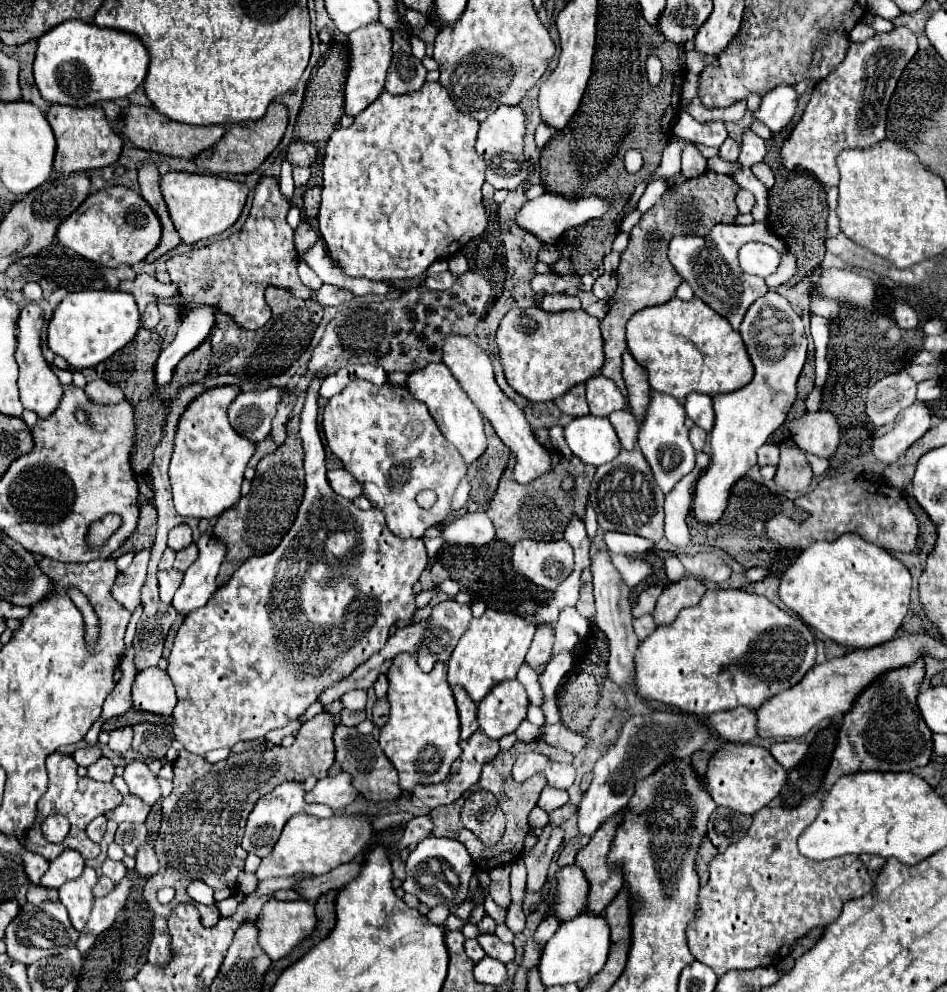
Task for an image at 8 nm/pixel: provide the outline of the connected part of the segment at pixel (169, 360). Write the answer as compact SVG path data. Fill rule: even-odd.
M199 306L185 312L175 340L159 354L155 366L155 380L159 388L171 382L173 368L179 364L179 360L185 358L195 348L199 348L199 344L203 344L203 340L209 338L211 330L215 328L215 321L215 309L210 306Z

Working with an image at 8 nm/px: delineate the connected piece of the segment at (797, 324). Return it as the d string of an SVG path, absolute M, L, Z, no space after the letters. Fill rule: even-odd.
M769 290L747 310L739 334L755 366L753 380L741 390L713 396L715 426L711 430L711 464L699 478L691 512L701 522L717 522L727 506L731 486L757 464L757 448L785 422L789 408L797 398L797 378L807 358L807 336L803 320L795 308L777 292Z

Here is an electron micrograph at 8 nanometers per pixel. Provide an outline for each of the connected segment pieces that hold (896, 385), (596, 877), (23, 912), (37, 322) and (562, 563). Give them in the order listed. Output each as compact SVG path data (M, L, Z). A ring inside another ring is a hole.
M906 370L891 373L879 380L875 386L869 388L867 392L867 416L875 426L883 426L895 416L909 408L917 398L915 398L915 388L917 382L908 375Z
M615 814L601 824L601 828L591 836L589 844L581 848L575 858L575 866L583 870L589 882L585 912L605 912L607 904L611 904L611 900L623 890L621 872L607 866L607 854L619 822L621 814Z
M43 902L41 906L25 904L19 910L19 914L15 916L15 920L11 920L11 924L7 926L7 932L5 932L7 956L11 956L11 960L15 960L15 962L29 966L41 958L55 956L55 954L63 952L63 948L73 948L77 938L79 938L79 932L75 928L71 928L71 920L69 920L67 910L63 908L61 902ZM47 932L53 932L51 942L47 942L43 938Z
M27 304L21 310L21 318L17 324L17 364L19 364L19 396L23 408L29 408L39 414L39 418L47 418L59 404L63 388L57 374L47 364L43 350L41 350L41 328L43 328L43 310L39 304Z
M521 540L513 546L513 570L545 590L555 590L573 572L573 548L565 540Z

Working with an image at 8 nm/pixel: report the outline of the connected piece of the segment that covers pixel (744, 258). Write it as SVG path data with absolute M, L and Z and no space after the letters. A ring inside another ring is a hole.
M747 242L741 246L741 268L753 276L769 276L779 266L779 252L763 242Z

